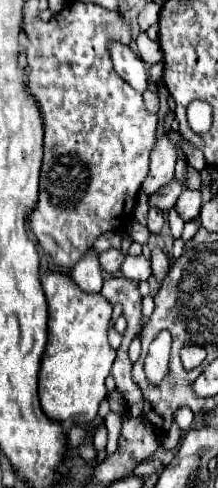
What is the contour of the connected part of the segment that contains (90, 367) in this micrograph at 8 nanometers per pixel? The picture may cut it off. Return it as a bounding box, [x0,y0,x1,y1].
[39,273,115,425]

